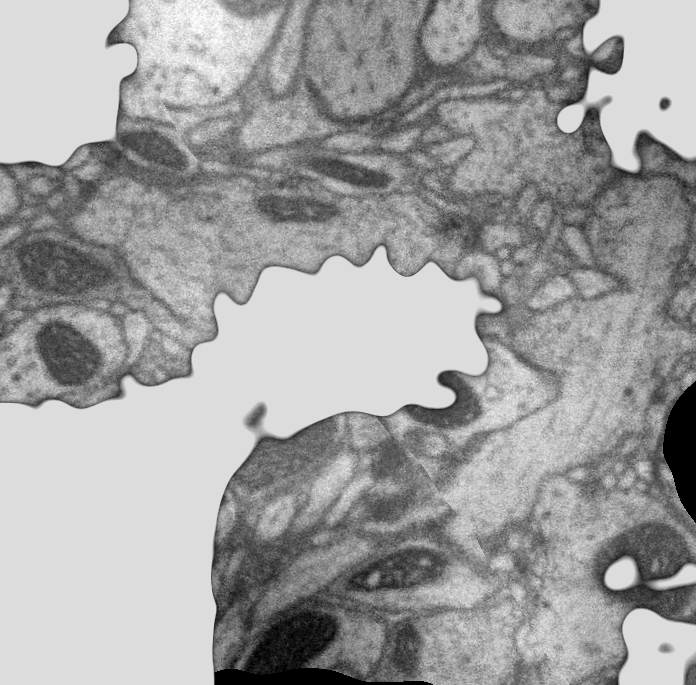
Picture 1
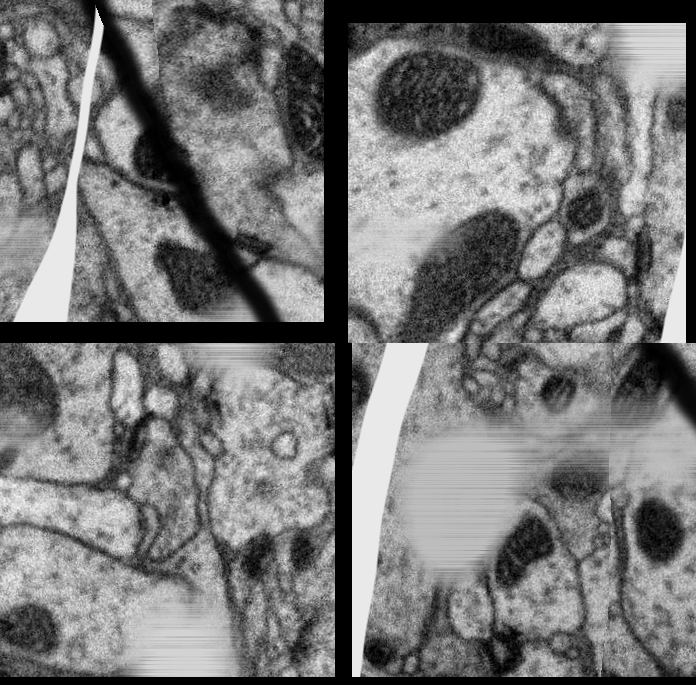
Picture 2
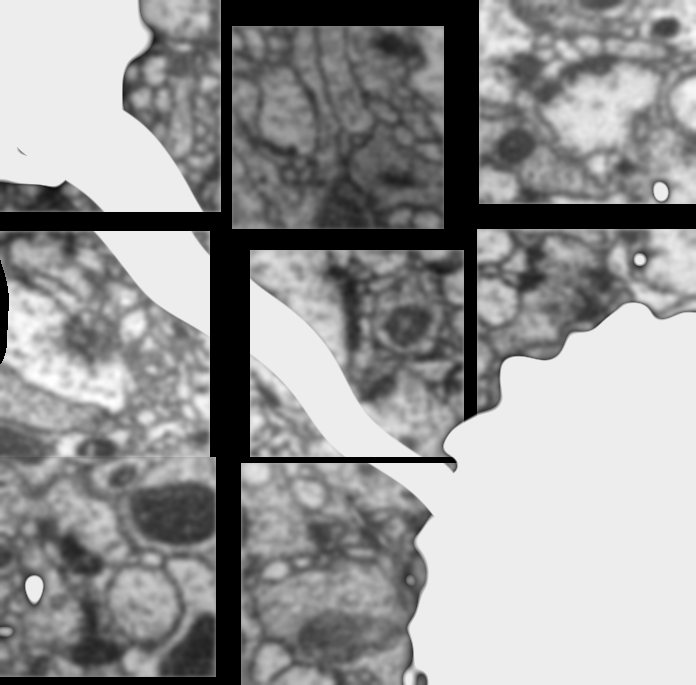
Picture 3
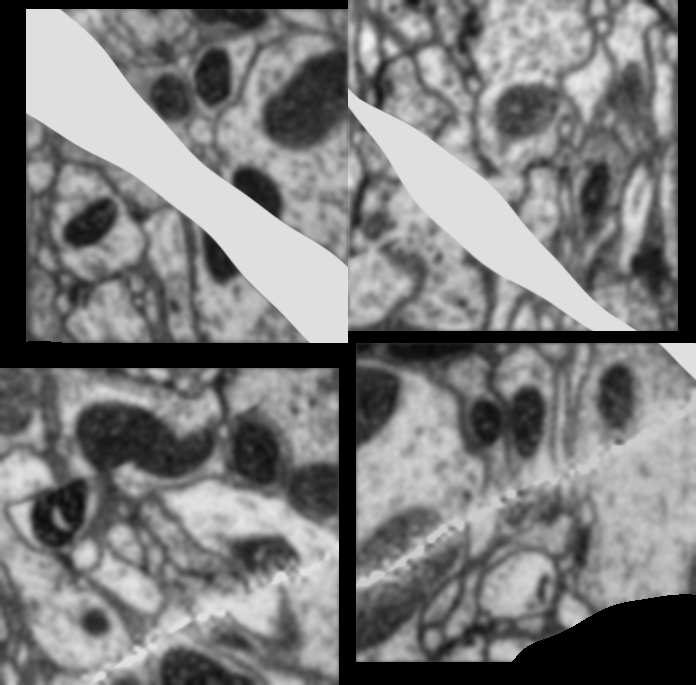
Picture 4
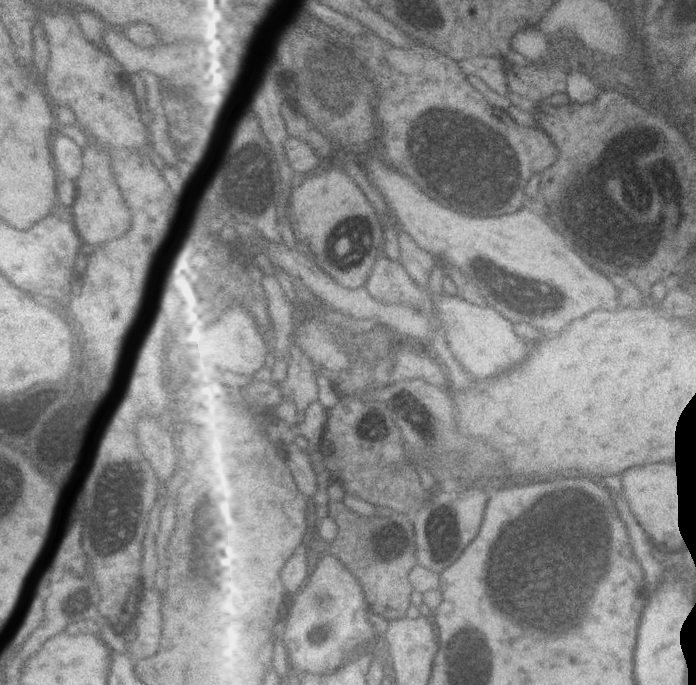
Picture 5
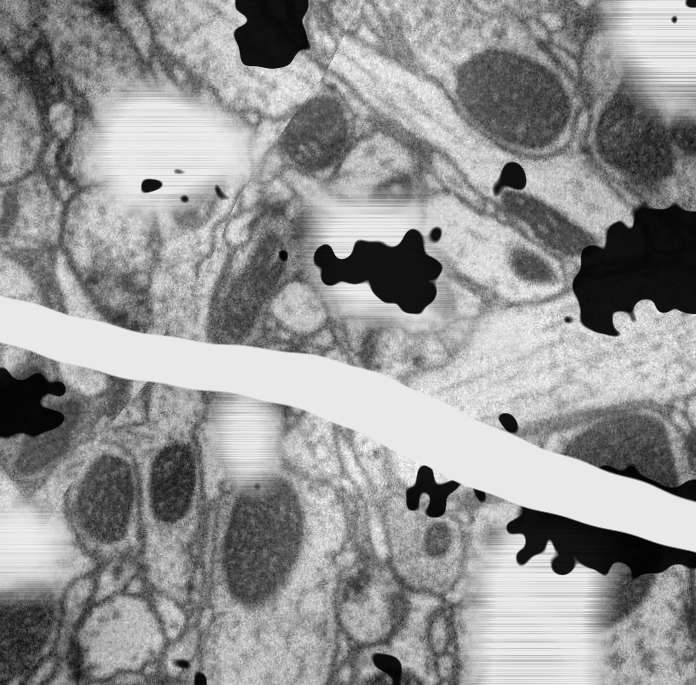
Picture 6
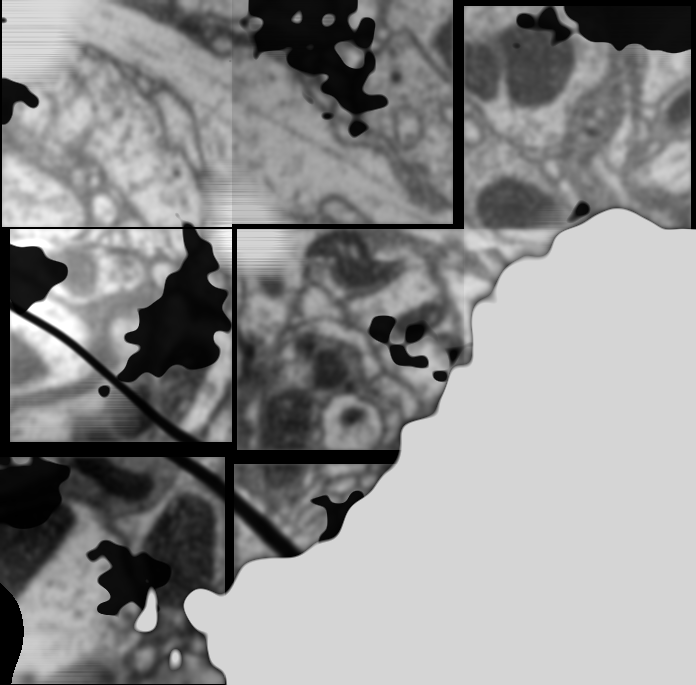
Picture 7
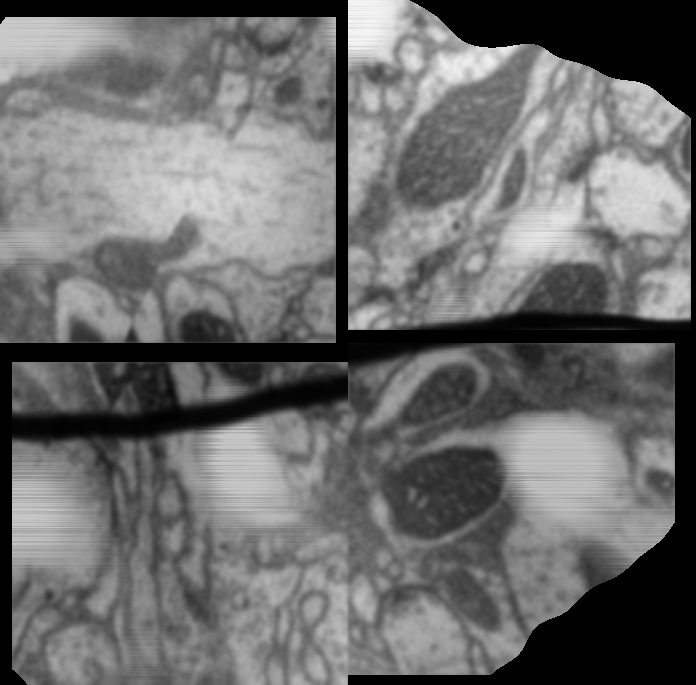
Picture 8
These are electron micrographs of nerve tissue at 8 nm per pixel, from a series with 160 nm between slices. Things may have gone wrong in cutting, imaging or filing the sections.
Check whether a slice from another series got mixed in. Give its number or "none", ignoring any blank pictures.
3

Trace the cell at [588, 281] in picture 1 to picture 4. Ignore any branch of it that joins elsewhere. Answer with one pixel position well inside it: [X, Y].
[632, 89]

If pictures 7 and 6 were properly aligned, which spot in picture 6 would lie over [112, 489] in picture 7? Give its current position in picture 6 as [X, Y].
[10, 477]

